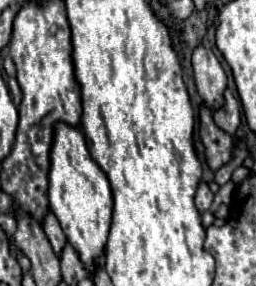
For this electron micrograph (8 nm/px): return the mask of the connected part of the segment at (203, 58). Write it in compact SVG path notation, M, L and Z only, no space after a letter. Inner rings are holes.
M196 46L192 50L192 68L198 94L212 110L216 110L222 104L222 92L226 90L226 74L222 64L212 50Z

